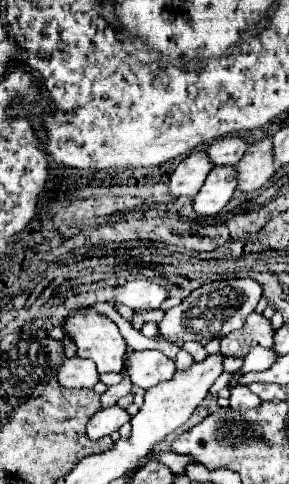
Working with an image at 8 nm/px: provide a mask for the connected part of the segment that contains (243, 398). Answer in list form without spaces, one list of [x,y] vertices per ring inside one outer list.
[[[239,386],[239,388],[233,388],[231,390],[231,398],[229,398],[231,406],[237,408],[237,410],[251,410],[251,408],[259,408],[261,400],[257,394],[253,394],[249,388],[245,386]]]

